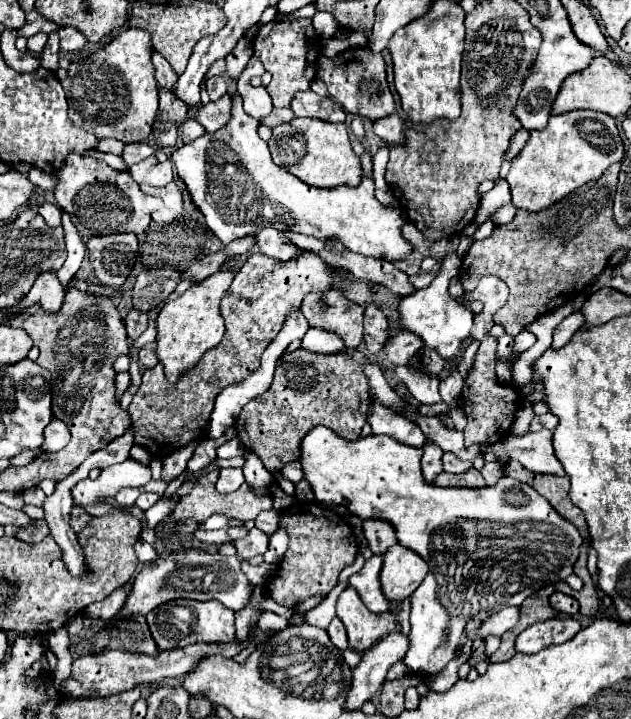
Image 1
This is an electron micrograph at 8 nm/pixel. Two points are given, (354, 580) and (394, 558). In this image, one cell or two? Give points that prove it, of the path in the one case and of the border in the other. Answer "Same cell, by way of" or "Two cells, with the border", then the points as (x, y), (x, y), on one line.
Two cells, with the border (383, 556), (383, 564), (381, 565), (381, 571), (379, 571), (379, 581), (381, 582), (381, 591), (391, 602)

